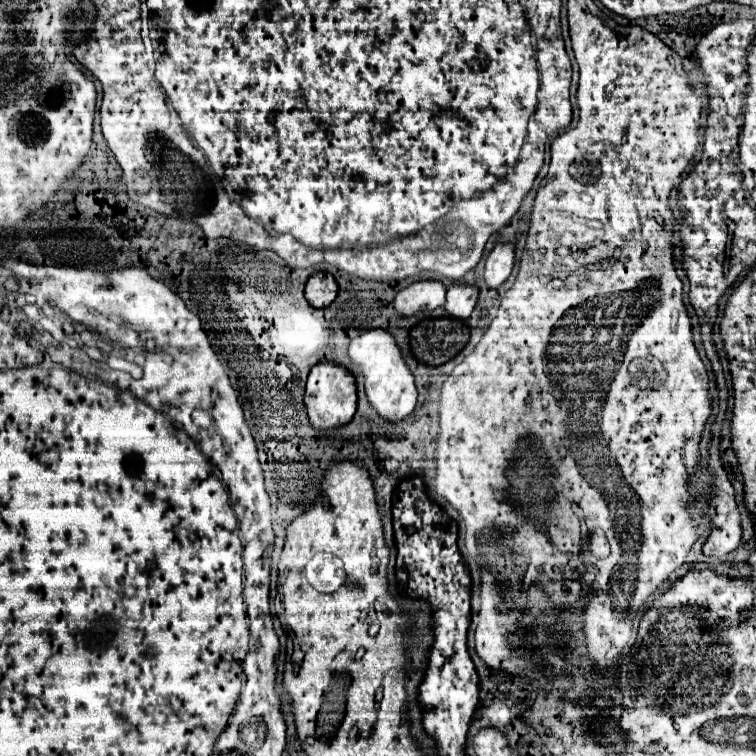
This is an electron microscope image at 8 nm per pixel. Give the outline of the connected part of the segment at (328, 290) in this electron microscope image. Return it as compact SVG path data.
M316 272L306 282L306 300L314 308L324 308L334 302L338 294L338 284L332 274L328 272Z

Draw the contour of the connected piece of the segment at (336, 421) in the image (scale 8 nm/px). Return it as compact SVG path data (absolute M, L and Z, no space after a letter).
M318 362L308 376L308 384L306 384L306 396L304 396L306 408L308 408L308 416L310 422L316 430L328 430L328 428L336 428L340 424L346 424L348 420L352 420L354 412L356 412L356 378L354 374L334 362Z

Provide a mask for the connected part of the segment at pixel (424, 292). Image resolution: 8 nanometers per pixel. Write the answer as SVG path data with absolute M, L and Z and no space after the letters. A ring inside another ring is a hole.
M420 280L398 292L394 300L394 308L404 314L412 316L418 312L432 312L446 302L446 286L438 280Z

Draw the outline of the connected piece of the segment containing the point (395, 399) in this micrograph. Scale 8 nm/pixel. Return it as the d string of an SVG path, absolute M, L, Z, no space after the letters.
M384 328L366 330L358 338L352 340L348 354L350 354L352 362L358 364L364 372L366 396L368 396L370 404L376 408L376 412L380 412L380 416L384 416L392 422L404 420L404 416L408 416L414 410L418 394L416 394L416 386L414 386L414 376L412 376L410 368L406 366L400 346L394 340L394 336Z

